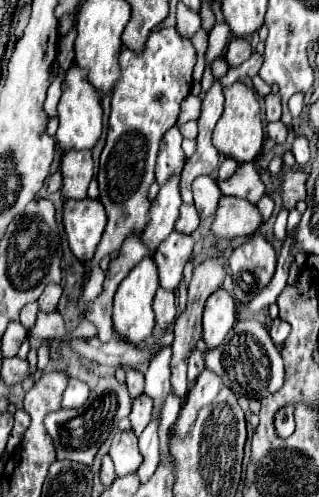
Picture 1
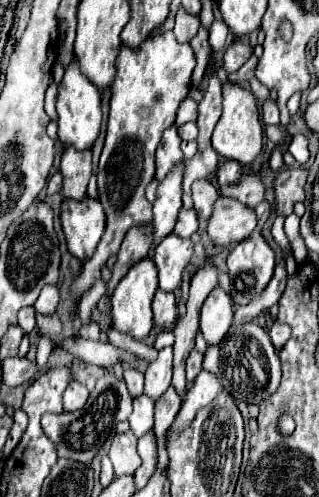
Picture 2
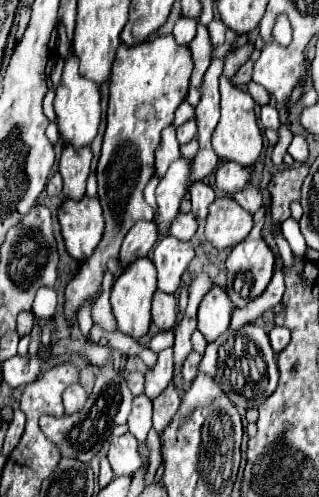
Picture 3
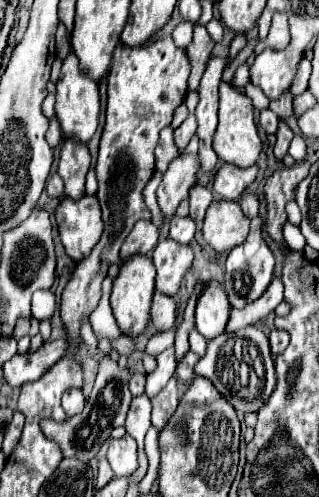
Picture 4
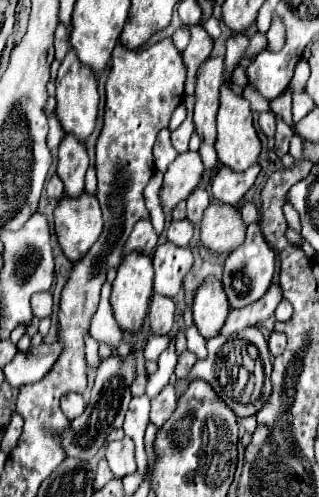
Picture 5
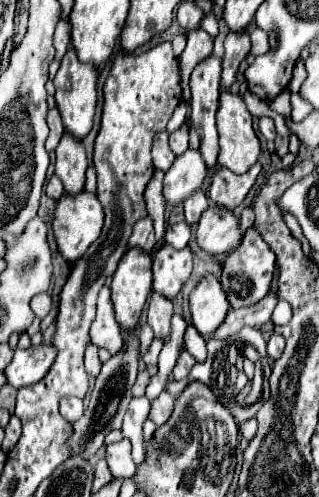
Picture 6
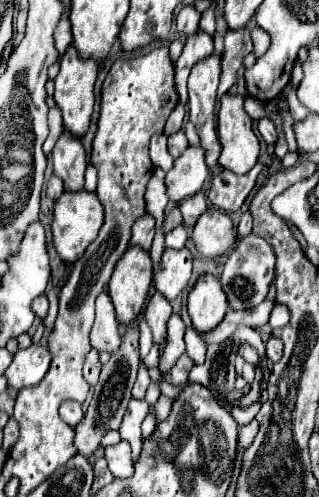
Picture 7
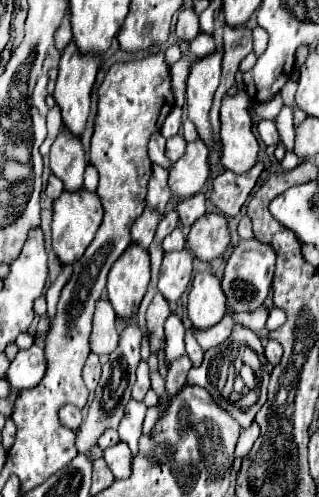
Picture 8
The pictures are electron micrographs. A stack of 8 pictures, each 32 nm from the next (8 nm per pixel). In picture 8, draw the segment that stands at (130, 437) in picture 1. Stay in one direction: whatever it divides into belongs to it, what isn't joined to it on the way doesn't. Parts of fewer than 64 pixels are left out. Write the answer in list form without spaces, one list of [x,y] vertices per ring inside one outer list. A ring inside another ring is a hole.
[[[118,442],[116,446],[106,448],[104,450],[104,460],[106,460],[106,464],[112,470],[112,474],[114,474],[116,480],[130,476],[132,454],[130,454],[130,448],[124,442]]]

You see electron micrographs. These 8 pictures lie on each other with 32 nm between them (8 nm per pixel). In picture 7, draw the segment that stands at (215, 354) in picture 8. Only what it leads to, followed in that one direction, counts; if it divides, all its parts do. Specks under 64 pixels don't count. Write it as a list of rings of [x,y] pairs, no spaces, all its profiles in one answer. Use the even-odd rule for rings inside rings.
[[[238,328],[236,334],[234,334],[232,338],[228,338],[228,340],[224,340],[222,344],[212,344],[212,346],[208,346],[204,364],[202,364],[202,366],[194,366],[194,368],[190,370],[188,382],[196,382],[196,384],[208,388],[208,390],[212,392],[212,396],[216,398],[216,402],[218,402],[220,406],[224,406],[240,426],[246,426],[246,424],[250,424],[250,422],[254,420],[256,412],[260,410],[260,402],[256,402],[256,404],[252,404],[252,406],[246,406],[246,408],[240,406],[242,392],[238,392],[238,388],[236,388],[236,378],[238,378],[238,374],[236,374],[236,370],[234,370],[234,360],[236,360],[238,346],[240,346],[240,344],[238,344],[238,336],[244,336],[244,328]]]

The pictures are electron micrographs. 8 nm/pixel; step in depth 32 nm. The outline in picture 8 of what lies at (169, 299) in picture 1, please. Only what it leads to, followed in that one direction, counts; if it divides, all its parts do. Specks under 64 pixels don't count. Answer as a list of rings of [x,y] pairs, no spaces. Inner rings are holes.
[[[156,294],[146,312],[146,328],[150,338],[150,354],[164,352],[164,322],[170,314],[170,306],[162,294]]]

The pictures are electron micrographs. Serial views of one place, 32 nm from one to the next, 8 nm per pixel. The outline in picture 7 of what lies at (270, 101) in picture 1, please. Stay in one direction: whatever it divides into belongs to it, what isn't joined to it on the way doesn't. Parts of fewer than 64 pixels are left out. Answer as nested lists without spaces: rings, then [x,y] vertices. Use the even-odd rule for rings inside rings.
[[[262,118],[258,122],[258,132],[262,134],[262,138],[266,140],[266,144],[274,144],[278,140],[278,132],[276,132],[276,126],[270,118]]]

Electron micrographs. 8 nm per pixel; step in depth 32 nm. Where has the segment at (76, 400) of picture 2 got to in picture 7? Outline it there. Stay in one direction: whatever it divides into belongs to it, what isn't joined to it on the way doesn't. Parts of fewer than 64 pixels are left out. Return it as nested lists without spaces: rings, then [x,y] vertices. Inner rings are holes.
[[[64,402],[60,406],[60,418],[72,428],[76,428],[76,424],[82,420],[82,416],[84,416],[82,406],[78,402]]]

